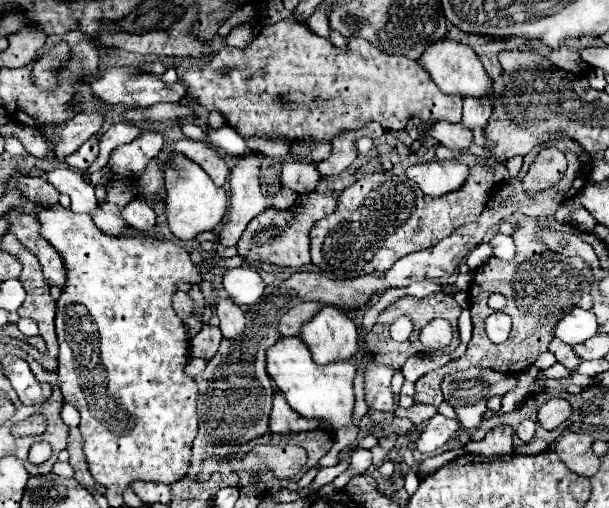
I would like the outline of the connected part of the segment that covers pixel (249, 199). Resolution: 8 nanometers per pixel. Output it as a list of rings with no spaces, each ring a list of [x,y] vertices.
[[[251,151],[249,155],[245,155],[245,157],[241,157],[239,161],[237,161],[237,165],[231,169],[231,199],[229,199],[229,217],[227,217],[227,221],[221,225],[221,229],[219,229],[219,243],[223,245],[223,247],[231,247],[231,245],[237,245],[237,241],[239,241],[239,237],[241,237],[241,233],[245,231],[245,227],[247,227],[247,223],[253,219],[253,217],[257,217],[259,213],[263,213],[265,209],[269,209],[269,207],[275,207],[275,209],[279,209],[281,211],[289,209],[298,196],[297,193],[291,191],[287,188],[281,188],[274,195],[263,195],[263,191],[261,191],[261,159],[259,159],[259,155],[255,153],[255,151]]]

